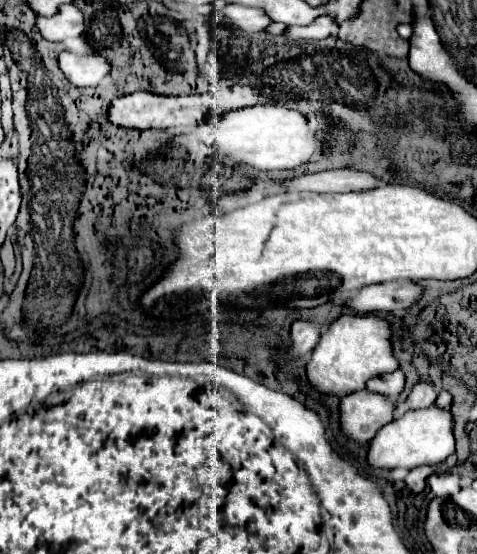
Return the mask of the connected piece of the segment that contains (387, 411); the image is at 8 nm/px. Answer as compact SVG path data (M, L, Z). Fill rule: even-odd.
M356 391L340 401L340 429L342 433L356 441L368 443L378 429L392 421L394 403L386 401L382 395L370 391Z

